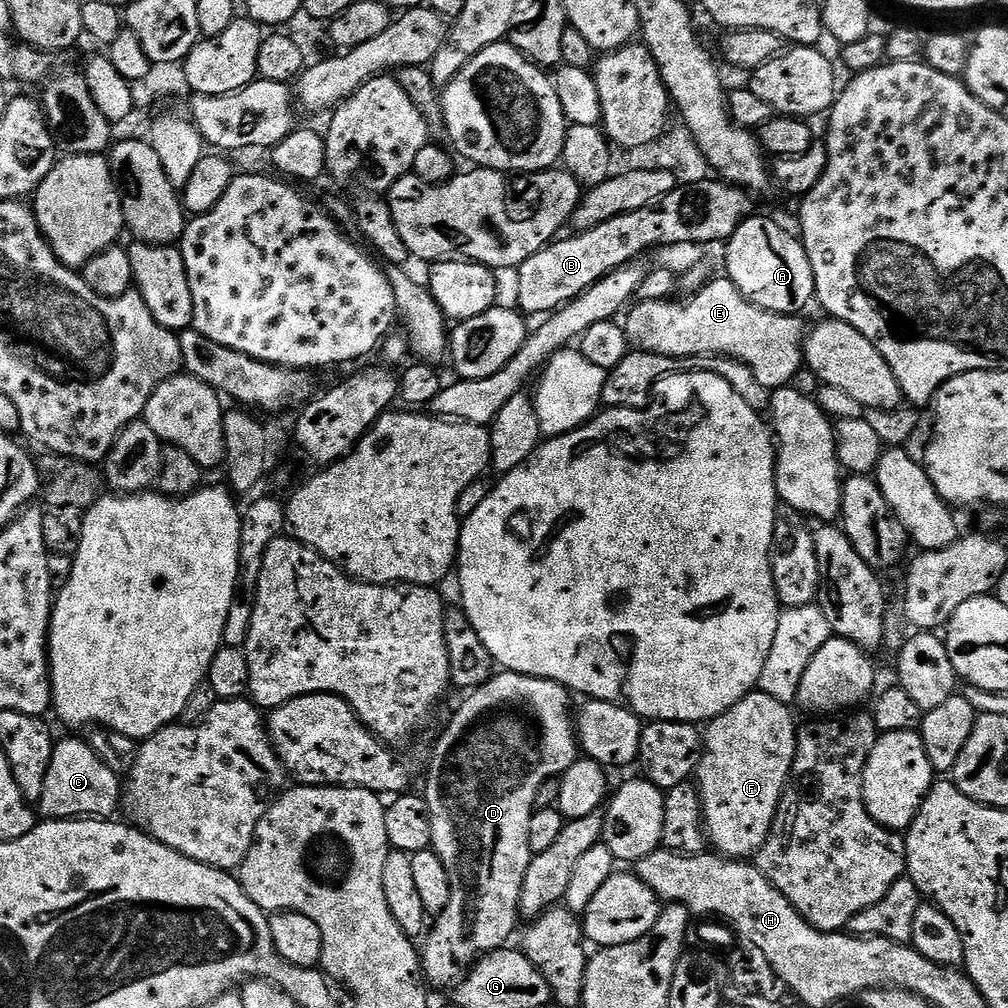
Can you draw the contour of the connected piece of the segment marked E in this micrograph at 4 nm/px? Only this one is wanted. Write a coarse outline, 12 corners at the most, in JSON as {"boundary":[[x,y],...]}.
{"boundary":[[727,278],[636,302],[635,351],[729,356],[769,390],[804,364],[806,324]]}

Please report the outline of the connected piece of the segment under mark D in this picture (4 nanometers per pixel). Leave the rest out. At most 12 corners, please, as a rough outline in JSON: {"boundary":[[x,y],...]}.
{"boundary":[[567,688],[469,691],[422,795],[450,902],[422,944],[455,986],[521,919],[542,782],[578,758]]}

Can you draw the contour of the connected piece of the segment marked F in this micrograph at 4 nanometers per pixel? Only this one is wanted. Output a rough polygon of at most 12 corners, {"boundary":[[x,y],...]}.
{"boundary":[[754,690],[694,773],[717,853],[752,858],[792,763],[793,709]]}

